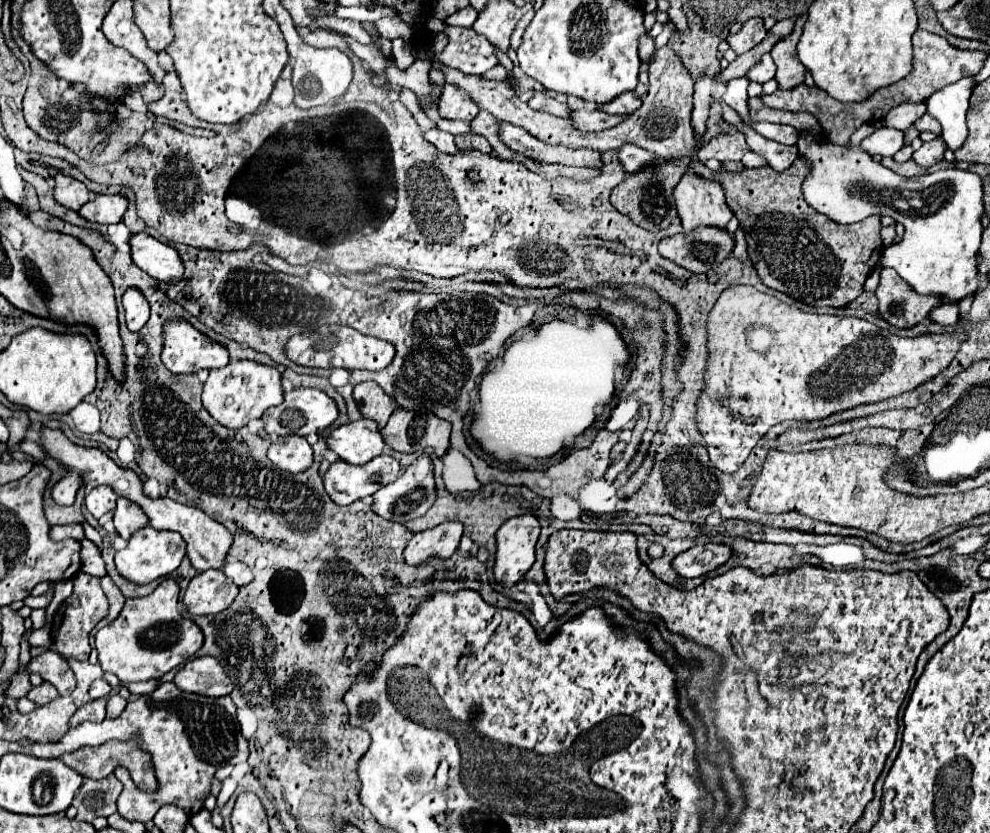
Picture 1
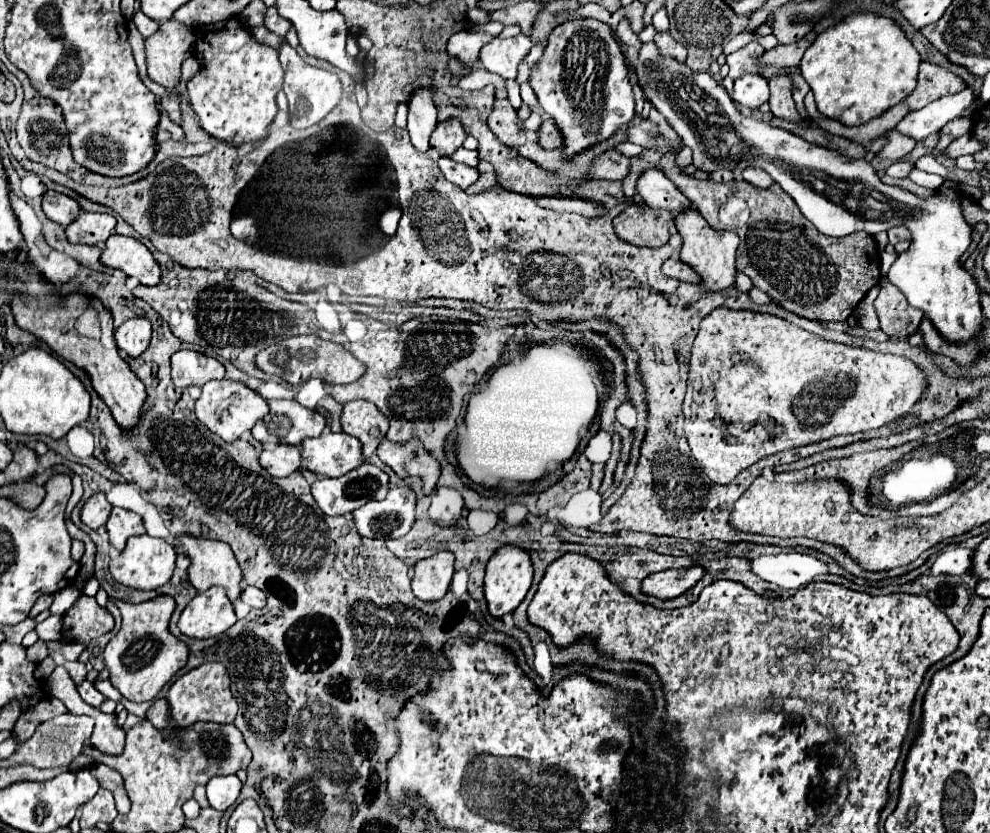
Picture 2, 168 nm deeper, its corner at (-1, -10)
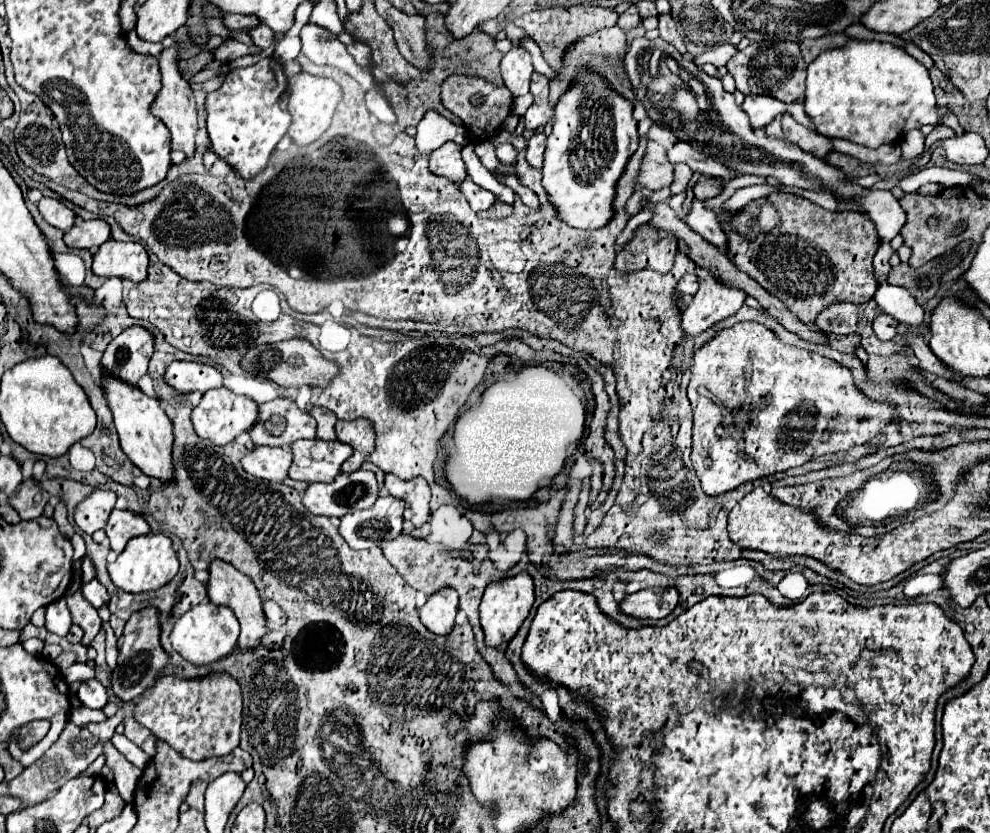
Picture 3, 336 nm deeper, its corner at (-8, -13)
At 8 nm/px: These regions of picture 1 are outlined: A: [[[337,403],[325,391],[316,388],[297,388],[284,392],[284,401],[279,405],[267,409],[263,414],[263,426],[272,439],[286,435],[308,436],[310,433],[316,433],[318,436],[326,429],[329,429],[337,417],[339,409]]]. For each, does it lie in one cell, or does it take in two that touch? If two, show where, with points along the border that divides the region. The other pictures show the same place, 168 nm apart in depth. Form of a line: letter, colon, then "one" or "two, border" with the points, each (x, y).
A: one

